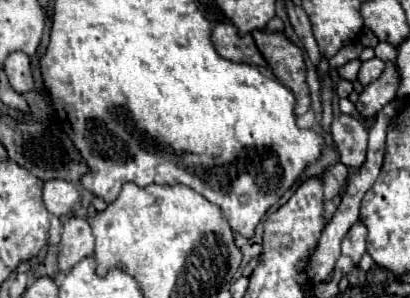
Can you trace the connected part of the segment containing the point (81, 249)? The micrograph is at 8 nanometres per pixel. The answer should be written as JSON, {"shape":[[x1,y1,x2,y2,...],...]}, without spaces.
{"shape":[[71,216,63,226,61,246,59,246,59,268,63,272,71,270,79,260,93,254,95,238,87,218]]}

